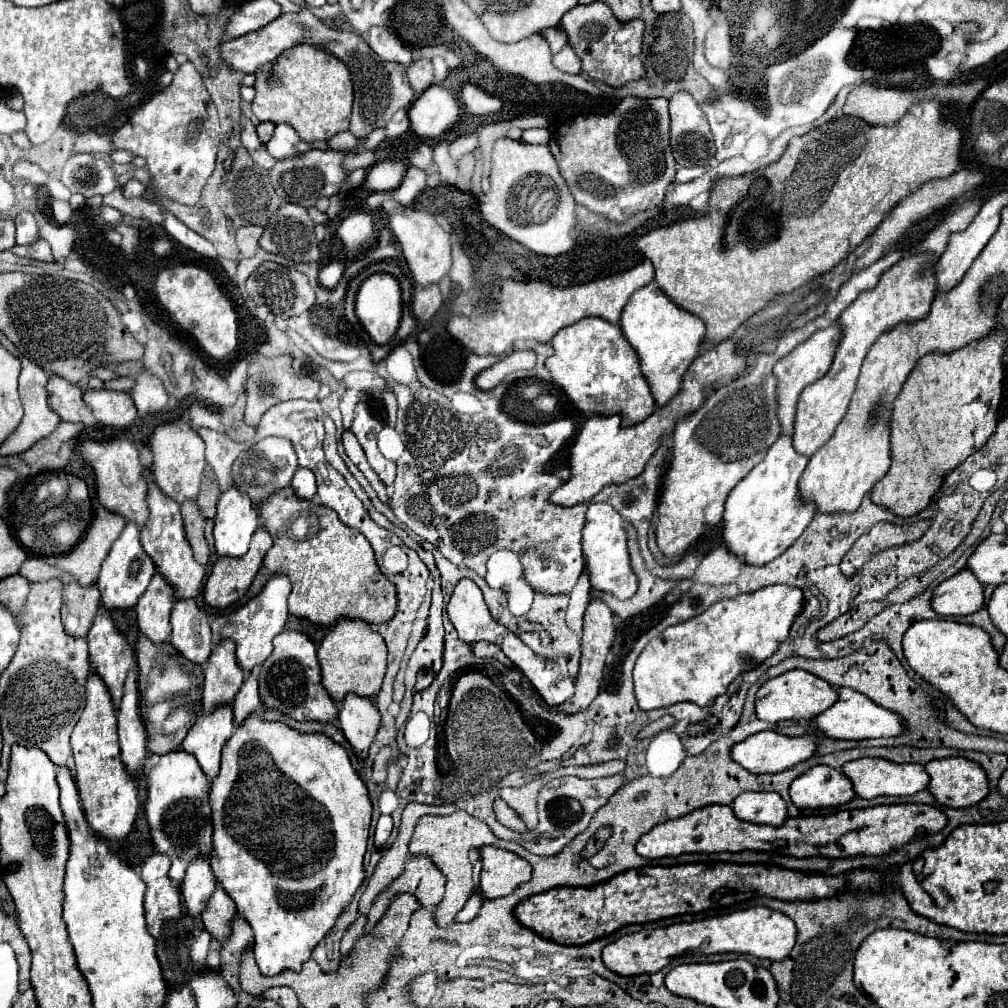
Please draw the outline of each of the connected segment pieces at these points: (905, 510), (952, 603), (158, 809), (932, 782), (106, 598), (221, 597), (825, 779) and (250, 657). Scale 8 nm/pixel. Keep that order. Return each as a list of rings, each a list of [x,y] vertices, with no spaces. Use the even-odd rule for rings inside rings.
[[[989,334],[981,342],[973,342],[953,354],[927,354],[921,358],[913,374],[903,384],[903,390],[893,402],[891,414],[891,468],[873,486],[871,500],[879,506],[893,510],[899,516],[913,516],[927,508],[933,494],[939,490],[943,476],[963,464],[967,456],[975,454],[985,440],[995,432],[997,408],[1001,400],[1003,380],[1003,346],[1007,338],[1003,334]]]
[[[967,568],[935,586],[931,596],[931,610],[939,616],[967,616],[981,606],[983,586]]]
[[[173,750],[161,756],[159,764],[151,768],[147,776],[147,802],[145,814],[151,826],[151,838],[159,852],[171,860],[169,878],[179,884],[185,876],[187,864],[195,856],[209,856],[211,852],[211,808],[209,808],[209,784],[211,780],[203,774],[195,756]]]
[[[967,758],[931,760],[925,766],[929,774],[927,790],[947,808],[969,808],[987,796],[985,770]]]
[[[127,522],[121,536],[113,542],[113,546],[111,546],[103,566],[101,566],[101,572],[99,572],[97,588],[101,592],[101,602],[105,604],[107,610],[111,610],[111,608],[133,608],[137,604],[139,596],[149,586],[153,574],[155,574],[155,562],[141,548],[139,526],[135,526],[135,522]]]
[[[259,526],[255,530],[253,538],[251,538],[251,546],[249,546],[249,552],[245,556],[241,556],[241,558],[233,558],[233,556],[221,556],[221,558],[217,558],[217,562],[213,564],[213,570],[211,570],[209,578],[205,582],[205,602],[209,606],[215,606],[215,608],[227,608],[229,604],[237,602],[247,592],[247,588],[251,586],[253,576],[261,568],[263,558],[265,558],[267,550],[271,546],[273,546],[272,537],[263,526]]]
[[[813,766],[791,782],[791,800],[797,808],[843,806],[853,796],[851,780],[829,766]]]
[[[271,574],[257,596],[253,596],[247,604],[235,608],[233,612],[225,612],[215,616],[211,624],[213,644],[219,644],[223,638],[229,638],[237,646],[237,662],[243,670],[251,670],[257,664],[263,664],[267,656],[273,652],[273,638],[285,630],[285,622],[289,618],[287,598],[291,592],[291,580],[287,574]]]

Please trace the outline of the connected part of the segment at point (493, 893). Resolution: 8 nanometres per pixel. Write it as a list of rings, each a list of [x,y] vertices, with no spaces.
[[[483,846],[481,860],[483,860],[483,870],[481,870],[479,890],[483,898],[507,896],[519,884],[531,878],[531,866],[527,860],[497,846]]]

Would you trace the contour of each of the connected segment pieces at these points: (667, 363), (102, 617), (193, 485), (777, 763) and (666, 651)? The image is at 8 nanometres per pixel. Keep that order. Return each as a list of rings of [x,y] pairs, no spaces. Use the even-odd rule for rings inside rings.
[[[649,282],[647,286],[639,288],[627,302],[621,322],[619,322],[623,334],[627,336],[629,344],[635,348],[641,360],[643,374],[651,386],[653,398],[657,408],[667,404],[679,390],[685,372],[689,370],[691,362],[699,356],[703,350],[703,338],[705,338],[705,322],[697,318],[695,314],[689,314],[687,310],[681,310],[663,294],[663,290],[657,286],[657,282]]]
[[[99,604],[99,614],[87,634],[89,642],[89,662],[93,670],[107,684],[115,708],[123,696],[123,680],[131,666],[135,666],[133,646],[123,638],[123,634],[115,628],[109,612]]]
[[[183,418],[175,420],[175,422],[167,422],[161,424],[153,430],[153,434],[147,440],[147,448],[153,454],[153,478],[157,482],[157,486],[175,502],[183,502],[183,500],[195,500],[199,494],[199,486],[201,486],[201,476],[203,470],[207,466],[205,462],[205,446],[203,440],[199,438],[197,432],[193,432],[191,424]]]
[[[773,730],[753,734],[729,750],[731,758],[751,774],[775,774],[787,770],[797,762],[811,758],[813,752],[815,740],[811,736],[789,738]]]
[[[765,586],[751,594],[739,594],[729,600],[721,600],[713,604],[703,614],[681,622],[679,626],[669,626],[663,634],[655,636],[645,650],[639,654],[633,668],[633,684],[635,698],[641,710],[665,708],[677,702],[693,702],[697,706],[711,706],[711,702],[727,692],[727,686],[741,672],[755,670],[765,658],[769,658],[779,642],[783,642],[789,634],[791,622],[803,608],[803,594],[799,588],[791,586]]]

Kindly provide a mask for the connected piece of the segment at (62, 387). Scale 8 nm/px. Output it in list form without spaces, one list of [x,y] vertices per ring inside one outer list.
[[[49,376],[47,392],[49,392],[49,406],[61,416],[61,420],[81,422],[81,412],[85,410],[85,402],[81,398],[83,392],[75,384],[59,376]]]

